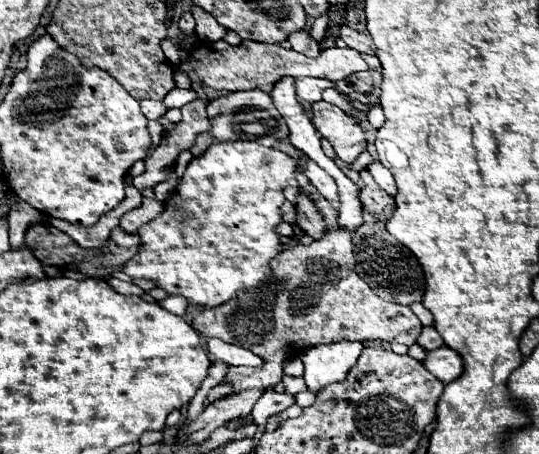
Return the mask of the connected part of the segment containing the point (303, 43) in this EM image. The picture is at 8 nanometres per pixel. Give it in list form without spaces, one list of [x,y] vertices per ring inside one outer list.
[[[297,31],[297,33],[289,35],[287,41],[291,43],[291,47],[293,47],[297,53],[303,53],[303,55],[307,55],[307,57],[317,57],[317,55],[321,53],[317,41],[311,39],[307,31]]]

